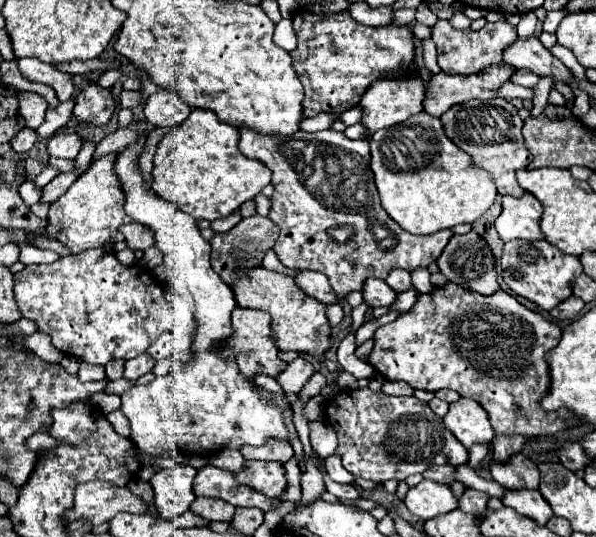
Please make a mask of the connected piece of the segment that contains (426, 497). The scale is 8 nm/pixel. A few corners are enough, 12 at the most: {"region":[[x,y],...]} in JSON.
{"region":[[424,479],[406,495],[418,519],[458,507],[448,485]]}

